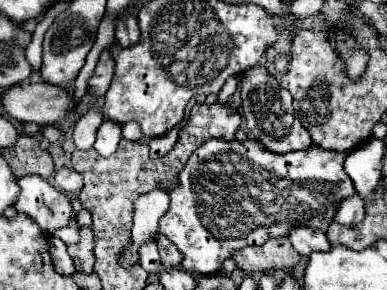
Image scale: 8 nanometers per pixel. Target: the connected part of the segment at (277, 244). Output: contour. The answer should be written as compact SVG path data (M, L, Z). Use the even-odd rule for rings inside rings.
M287 237L269 239L259 247L243 247L235 251L233 261L237 269L245 273L259 273L259 271L273 271L273 269L293 269L299 263L297 251Z

